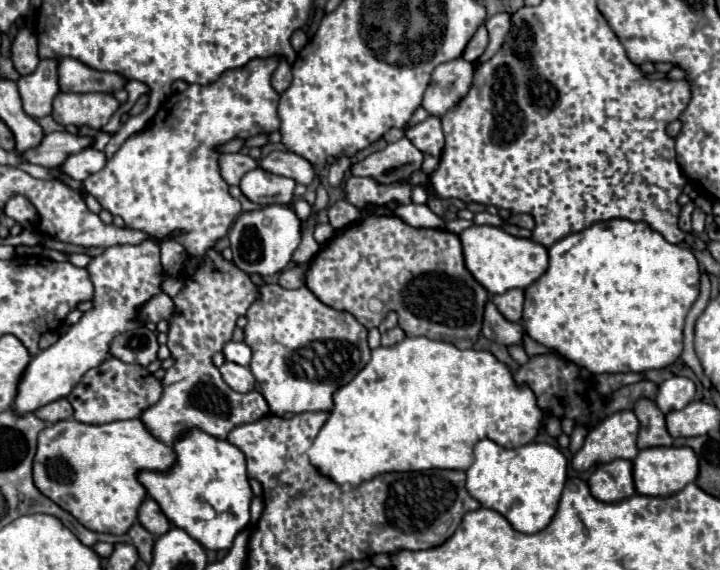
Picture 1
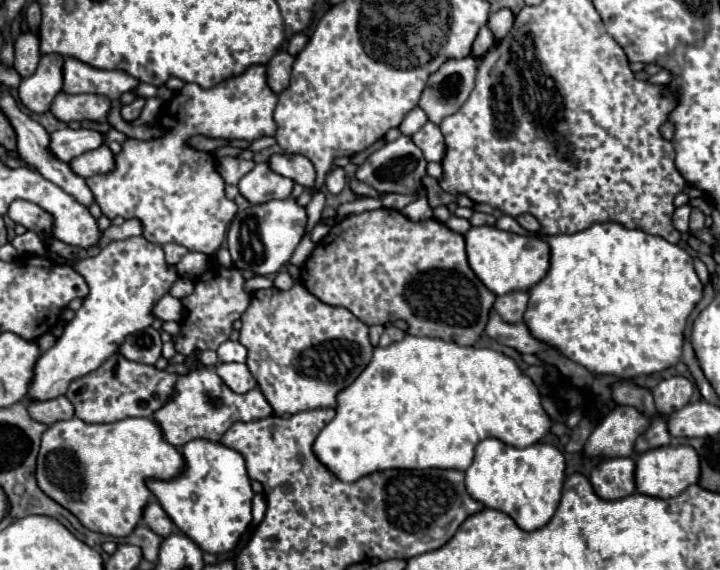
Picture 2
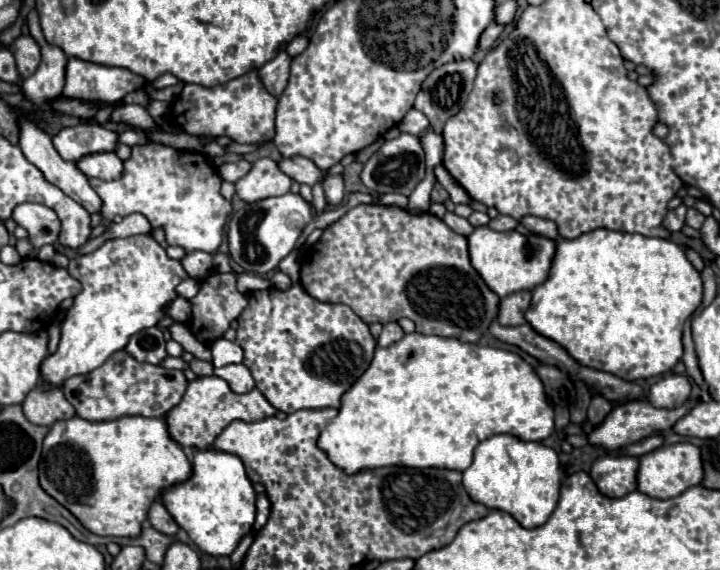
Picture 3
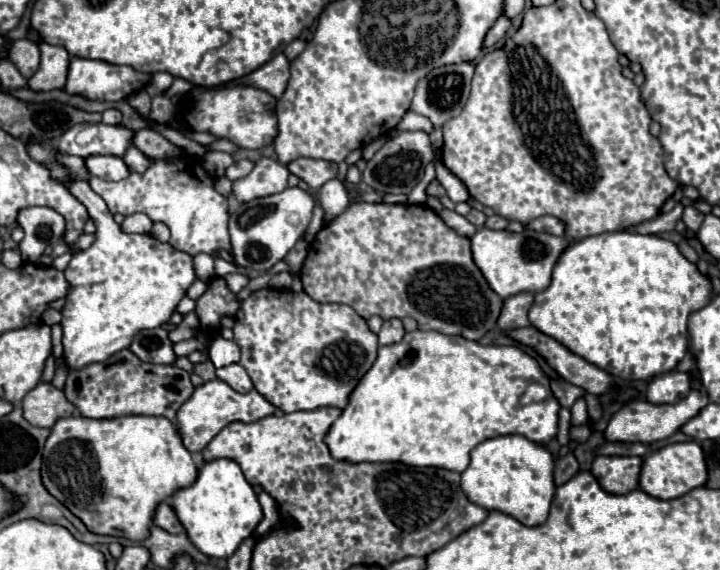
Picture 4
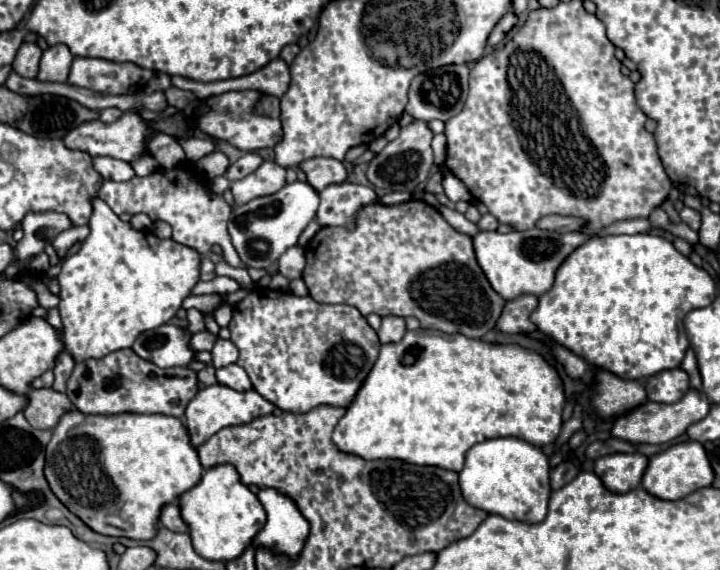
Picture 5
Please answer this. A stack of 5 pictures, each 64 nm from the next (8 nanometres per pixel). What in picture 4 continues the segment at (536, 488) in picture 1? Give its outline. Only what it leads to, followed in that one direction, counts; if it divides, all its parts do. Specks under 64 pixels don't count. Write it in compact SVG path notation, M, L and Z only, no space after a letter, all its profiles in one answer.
M516 434L496 436L480 442L470 452L470 464L462 472L460 486L468 500L480 504L484 510L504 512L520 520L524 526L538 526L548 518L556 490L552 468L554 458L544 446Z

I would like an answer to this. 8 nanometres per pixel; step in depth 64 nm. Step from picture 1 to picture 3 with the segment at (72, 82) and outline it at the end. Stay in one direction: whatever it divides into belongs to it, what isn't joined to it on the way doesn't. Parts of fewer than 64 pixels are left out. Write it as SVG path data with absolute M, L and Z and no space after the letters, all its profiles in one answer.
M70 58L66 66L66 86L62 96L118 102L126 94L146 86L142 76L128 72L128 68L92 64L80 58Z

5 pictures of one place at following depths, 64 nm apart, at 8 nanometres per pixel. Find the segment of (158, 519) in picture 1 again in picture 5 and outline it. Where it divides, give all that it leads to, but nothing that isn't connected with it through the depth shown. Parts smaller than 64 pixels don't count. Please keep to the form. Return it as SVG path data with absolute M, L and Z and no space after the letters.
M172 502L172 504L168 504L168 506L162 510L160 522L162 522L166 528L170 528L172 532L188 532L188 526L186 526L186 522L182 520L180 504L178 504L178 502Z

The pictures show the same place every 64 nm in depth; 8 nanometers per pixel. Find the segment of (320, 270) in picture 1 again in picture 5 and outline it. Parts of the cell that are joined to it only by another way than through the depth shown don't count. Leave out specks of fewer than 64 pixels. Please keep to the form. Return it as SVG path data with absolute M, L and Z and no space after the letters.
M408 200L396 206L364 206L358 212L354 230L346 230L340 226L320 228L316 236L306 244L304 254L306 268L302 272L302 280L306 282L310 296L316 302L350 304L364 316L368 316L370 312L378 316L414 316L420 320L422 328L434 328L448 334L458 332L468 338L482 338L496 326L506 304L506 300L494 292L482 268L478 266L472 238L468 234L456 232L442 218L442 214L424 200Z

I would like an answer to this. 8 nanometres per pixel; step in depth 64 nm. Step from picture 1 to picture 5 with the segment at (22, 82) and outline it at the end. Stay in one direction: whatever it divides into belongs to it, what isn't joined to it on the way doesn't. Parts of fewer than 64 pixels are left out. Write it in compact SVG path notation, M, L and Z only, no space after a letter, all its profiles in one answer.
M64 44L50 46L50 48L44 50L44 54L42 54L38 80L66 82L72 60L74 60L74 56L72 56L72 52L70 52L68 46L64 46Z

